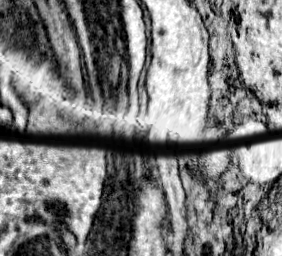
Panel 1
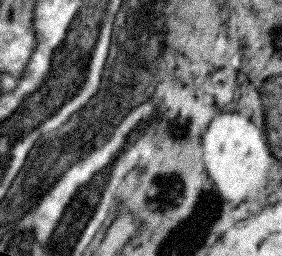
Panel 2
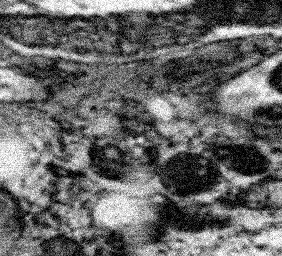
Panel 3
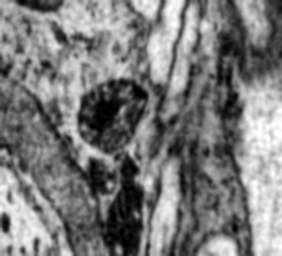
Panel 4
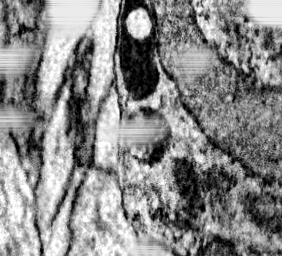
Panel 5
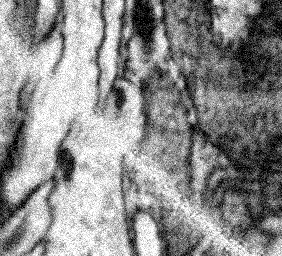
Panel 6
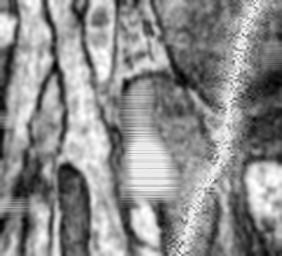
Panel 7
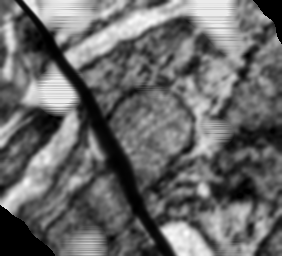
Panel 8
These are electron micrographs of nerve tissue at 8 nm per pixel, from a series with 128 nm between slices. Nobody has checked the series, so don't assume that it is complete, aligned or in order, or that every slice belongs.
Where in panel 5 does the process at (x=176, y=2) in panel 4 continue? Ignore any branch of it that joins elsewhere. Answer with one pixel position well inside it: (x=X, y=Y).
(x=106, y=148)

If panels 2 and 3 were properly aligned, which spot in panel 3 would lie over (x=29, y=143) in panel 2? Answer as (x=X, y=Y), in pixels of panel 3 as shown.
(x=211, y=35)

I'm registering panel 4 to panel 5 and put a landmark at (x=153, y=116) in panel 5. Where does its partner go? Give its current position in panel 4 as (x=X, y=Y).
(x=108, y=137)

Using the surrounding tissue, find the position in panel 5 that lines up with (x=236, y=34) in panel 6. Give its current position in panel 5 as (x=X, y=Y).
(x=227, y=32)

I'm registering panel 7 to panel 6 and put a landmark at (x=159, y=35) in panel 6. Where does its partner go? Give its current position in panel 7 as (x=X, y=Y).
(x=159, y=58)

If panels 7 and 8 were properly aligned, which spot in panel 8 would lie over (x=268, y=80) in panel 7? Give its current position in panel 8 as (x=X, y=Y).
(x=235, y=210)

